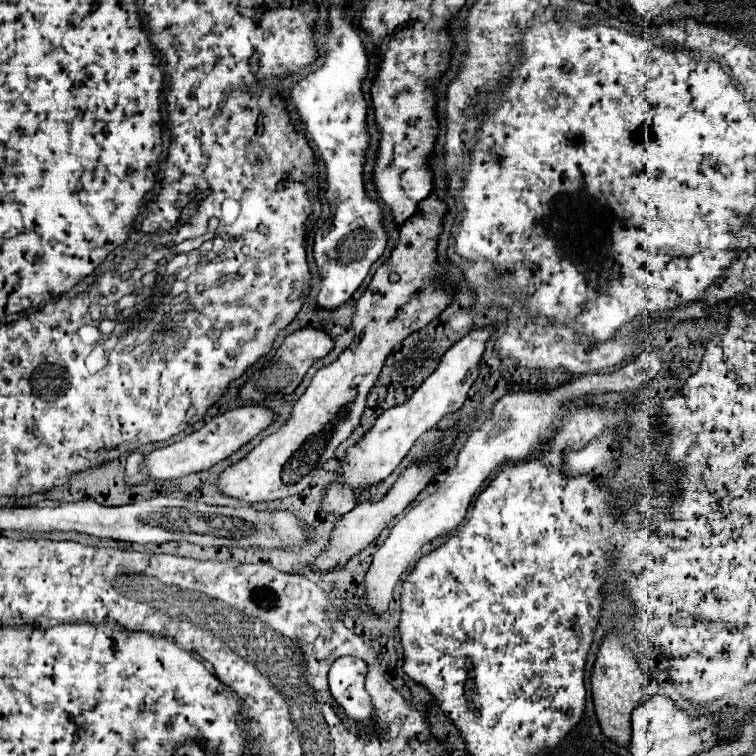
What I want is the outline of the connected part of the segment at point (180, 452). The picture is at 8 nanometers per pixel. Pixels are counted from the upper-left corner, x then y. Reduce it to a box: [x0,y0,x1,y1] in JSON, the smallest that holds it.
[140,406,274,482]

